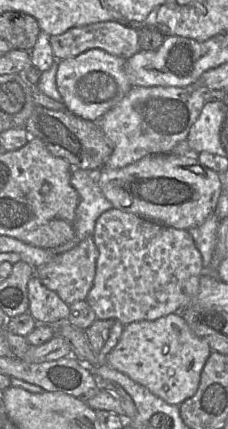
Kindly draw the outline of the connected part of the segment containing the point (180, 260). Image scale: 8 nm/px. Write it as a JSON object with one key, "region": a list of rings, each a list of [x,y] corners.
{"region":[[[112,208],[97,219],[93,240],[98,249],[98,258],[93,285],[86,301],[95,312],[96,319],[116,319],[124,325],[151,321],[180,312],[194,301],[204,266],[202,256],[187,230],[178,230]]]}

